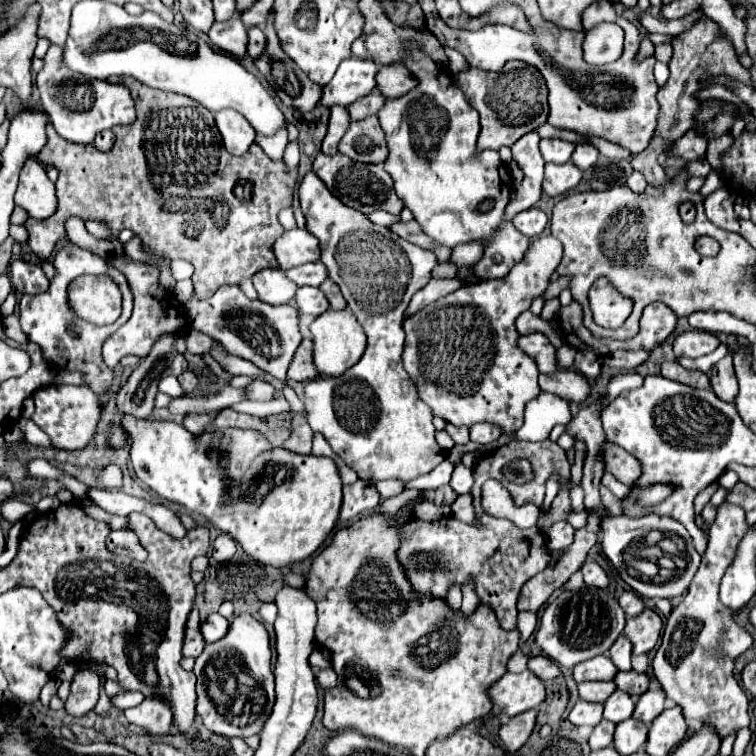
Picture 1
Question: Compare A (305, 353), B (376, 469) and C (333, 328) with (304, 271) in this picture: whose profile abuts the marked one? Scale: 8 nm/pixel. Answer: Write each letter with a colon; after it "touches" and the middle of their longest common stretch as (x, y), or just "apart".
A: apart
B: touches (325, 267)
C: apart

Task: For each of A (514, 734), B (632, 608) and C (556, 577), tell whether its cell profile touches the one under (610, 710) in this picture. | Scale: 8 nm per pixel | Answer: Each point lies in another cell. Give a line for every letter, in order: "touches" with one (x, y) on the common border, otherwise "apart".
A: apart
B: apart
C: apart

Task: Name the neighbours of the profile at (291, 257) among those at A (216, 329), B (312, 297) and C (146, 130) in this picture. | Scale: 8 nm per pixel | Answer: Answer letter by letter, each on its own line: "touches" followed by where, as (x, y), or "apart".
A: apart
B: apart
C: touches (272, 250)

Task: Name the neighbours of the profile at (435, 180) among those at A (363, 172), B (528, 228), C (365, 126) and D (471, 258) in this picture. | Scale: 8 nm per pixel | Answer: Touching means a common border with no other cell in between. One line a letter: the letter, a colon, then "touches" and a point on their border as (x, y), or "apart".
A: touches (393, 186)
B: touches (521, 232)
C: touches (384, 138)
D: touches (470, 241)

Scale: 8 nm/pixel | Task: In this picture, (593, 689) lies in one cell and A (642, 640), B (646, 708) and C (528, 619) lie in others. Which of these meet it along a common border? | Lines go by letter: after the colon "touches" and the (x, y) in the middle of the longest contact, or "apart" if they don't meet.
A: apart
B: apart
C: apart

